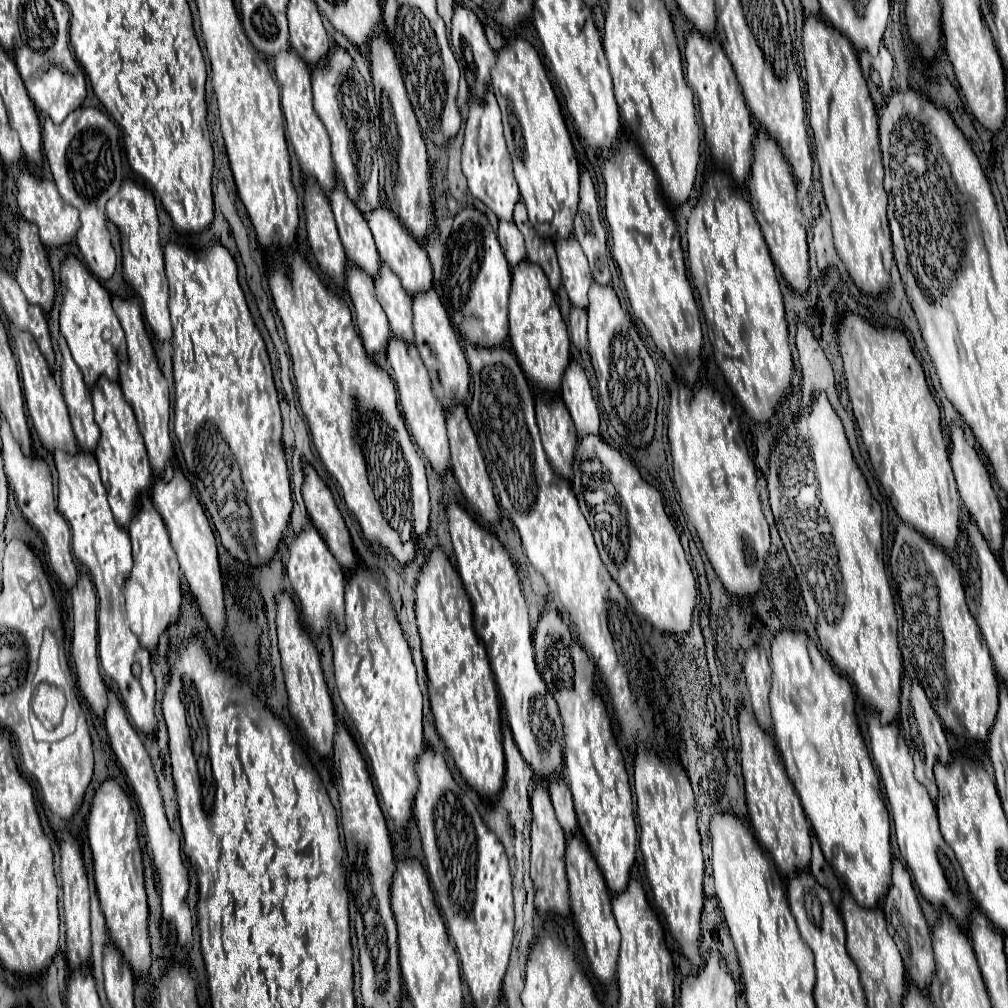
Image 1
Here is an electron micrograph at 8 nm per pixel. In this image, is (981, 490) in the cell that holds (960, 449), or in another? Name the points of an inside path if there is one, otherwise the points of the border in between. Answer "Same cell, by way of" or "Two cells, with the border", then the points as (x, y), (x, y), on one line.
Same cell, by way of (969, 470)

